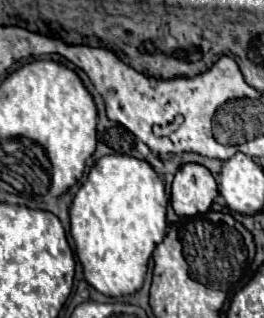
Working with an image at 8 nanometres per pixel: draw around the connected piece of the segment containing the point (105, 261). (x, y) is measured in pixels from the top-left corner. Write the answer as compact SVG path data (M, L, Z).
M106 155L96 161L69 210L76 255L96 291L120 299L142 287L148 259L166 235L167 205L164 183L146 161L128 155Z

